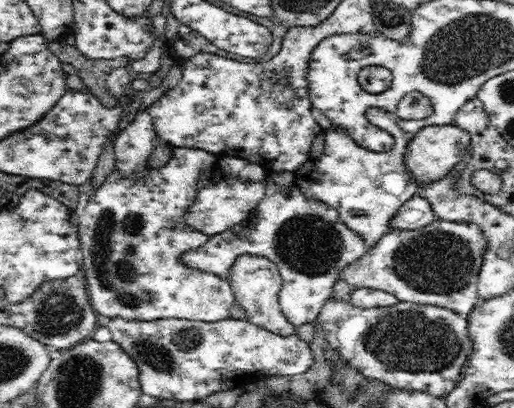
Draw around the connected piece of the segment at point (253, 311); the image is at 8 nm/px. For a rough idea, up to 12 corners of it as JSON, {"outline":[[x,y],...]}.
{"outline":[[238,255],[228,271],[246,320],[297,333],[280,309],[283,284],[267,257]]}

